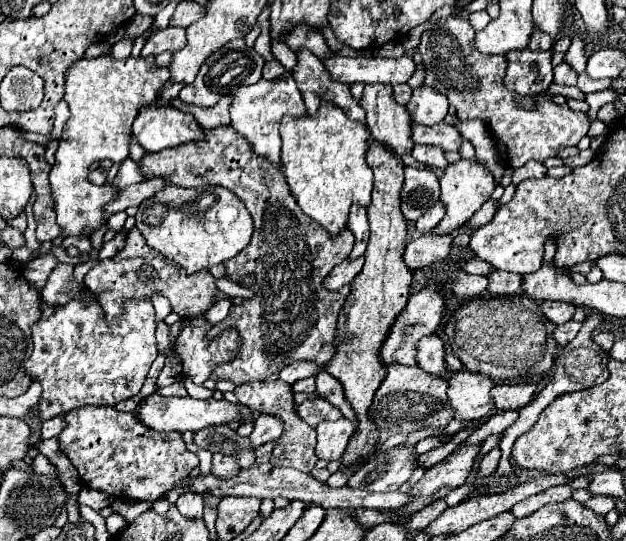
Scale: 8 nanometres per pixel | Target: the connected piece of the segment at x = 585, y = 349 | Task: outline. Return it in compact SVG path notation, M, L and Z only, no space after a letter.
M592 312L586 316L582 329L580 329L576 338L574 338L566 347L562 347L556 355L556 367L554 367L554 375L552 375L552 381L546 385L546 389L540 391L540 395L530 403L526 405L524 409L520 409L520 417L514 425L510 425L506 431L504 431L504 437L500 441L500 449L502 449L502 457L500 457L500 463L498 463L498 469L494 471L494 479L502 479L502 477L508 477L512 473L512 463L510 463L510 449L514 445L514 441L528 433L528 429L536 423L538 415L542 413L544 407L548 407L556 397L564 395L564 393L572 393L572 391L580 391L580 389L588 389L590 385L596 385L600 381L604 381L604 377L608 377L608 369L606 369L606 363L608 363L608 355L606 351L602 349L592 339L593 330L603 322L603 317L600 313Z

